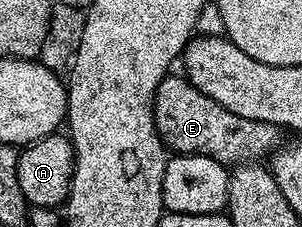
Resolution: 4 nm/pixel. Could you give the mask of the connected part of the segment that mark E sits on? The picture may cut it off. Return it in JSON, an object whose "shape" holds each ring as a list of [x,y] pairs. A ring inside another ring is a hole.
{"shape":[[[166,75],[161,80],[153,100],[155,127],[157,128],[157,134],[161,136],[161,142],[164,143],[166,150],[172,151],[177,155],[183,153],[203,155],[204,157],[215,159],[220,165],[236,167],[260,162],[262,159],[268,158],[282,144],[283,138],[281,137],[283,137],[283,133],[277,126],[266,121],[243,119],[243,115],[235,115],[235,111],[227,111],[227,107],[215,103],[215,99],[203,95],[203,91],[196,89],[184,76],[173,76]]]}

